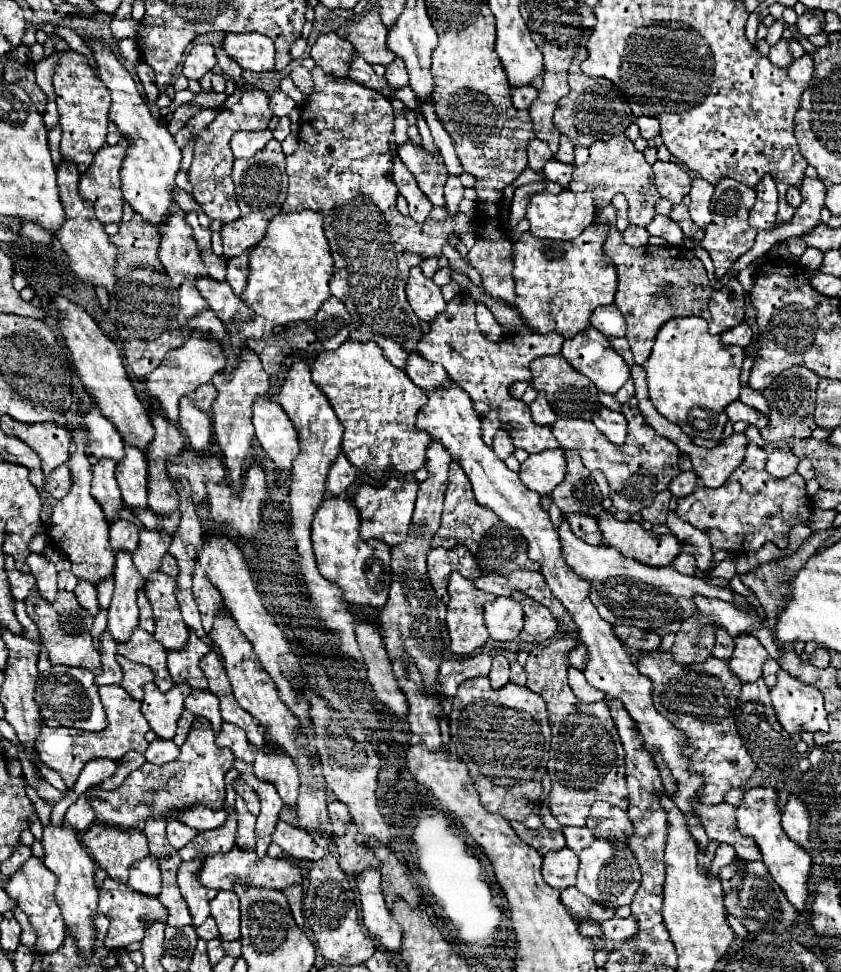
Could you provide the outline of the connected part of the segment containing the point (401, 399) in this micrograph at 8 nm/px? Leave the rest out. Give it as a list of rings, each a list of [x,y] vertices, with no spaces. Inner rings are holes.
[[[346,340],[338,350],[320,352],[316,362],[312,364],[312,380],[322,388],[328,396],[336,416],[344,424],[344,438],[342,438],[342,452],[346,458],[356,464],[364,474],[374,480],[382,480],[388,468],[398,472],[416,472],[426,464],[426,450],[432,438],[416,428],[416,414],[428,402],[424,390],[416,388],[412,380],[408,380],[406,372],[396,368],[384,352],[374,342],[354,342]]]

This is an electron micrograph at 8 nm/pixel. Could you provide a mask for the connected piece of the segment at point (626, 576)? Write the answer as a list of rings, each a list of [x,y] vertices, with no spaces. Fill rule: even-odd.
[[[562,516],[558,528],[562,556],[566,564],[582,578],[592,582],[590,600],[598,608],[600,616],[610,624],[630,624],[644,630],[654,630],[658,636],[666,636],[670,632],[678,632],[680,624],[694,614],[692,596],[702,594],[706,598],[722,598],[732,602],[732,592],[726,588],[718,588],[708,584],[698,576],[680,574],[672,564],[666,568],[654,568],[640,564],[636,560],[624,558],[616,548],[608,546],[590,546],[584,544],[578,536],[572,536],[568,528],[568,520]],[[618,578],[618,580],[610,580]]]

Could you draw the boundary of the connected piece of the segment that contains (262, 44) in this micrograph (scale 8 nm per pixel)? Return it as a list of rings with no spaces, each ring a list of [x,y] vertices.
[[[226,34],[224,50],[244,68],[252,72],[274,70],[274,44],[262,34]]]

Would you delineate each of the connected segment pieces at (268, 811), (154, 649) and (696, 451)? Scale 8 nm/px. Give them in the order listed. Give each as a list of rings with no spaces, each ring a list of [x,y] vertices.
[[[236,760],[234,768],[242,774],[242,780],[258,794],[258,798],[262,802],[262,810],[260,810],[258,822],[256,822],[256,854],[260,858],[264,858],[266,850],[272,842],[270,836],[276,828],[276,822],[280,820],[280,810],[284,808],[284,804],[272,784],[256,780],[256,776],[252,772],[252,764],[244,764],[242,760]]]
[[[136,628],[126,644],[118,644],[118,654],[126,656],[132,662],[150,666],[156,674],[154,682],[160,690],[170,690],[174,686],[172,678],[168,676],[168,668],[166,668],[166,648],[142,628]]]
[[[634,364],[634,366],[630,368],[630,372],[632,372],[634,386],[636,386],[636,400],[638,400],[638,404],[640,404],[640,412],[644,414],[644,420],[648,420],[648,424],[650,424],[652,428],[656,428],[656,432],[660,432],[662,436],[668,436],[668,438],[680,448],[682,454],[688,454],[688,456],[692,458],[694,472],[696,472],[696,476],[702,480],[704,486],[708,486],[708,488],[718,488],[718,486],[722,486],[722,484],[728,480],[728,476],[744,462],[744,452],[746,452],[746,444],[748,444],[746,434],[744,434],[744,432],[734,432],[730,438],[726,438],[726,440],[724,440],[722,444],[718,444],[716,448],[700,448],[700,446],[696,446],[680,428],[676,428],[676,424],[664,420],[664,416],[660,416],[660,414],[656,412],[656,408],[654,408],[654,404],[650,402],[650,396],[648,396],[648,384],[646,384],[646,370],[644,370],[644,366]]]

